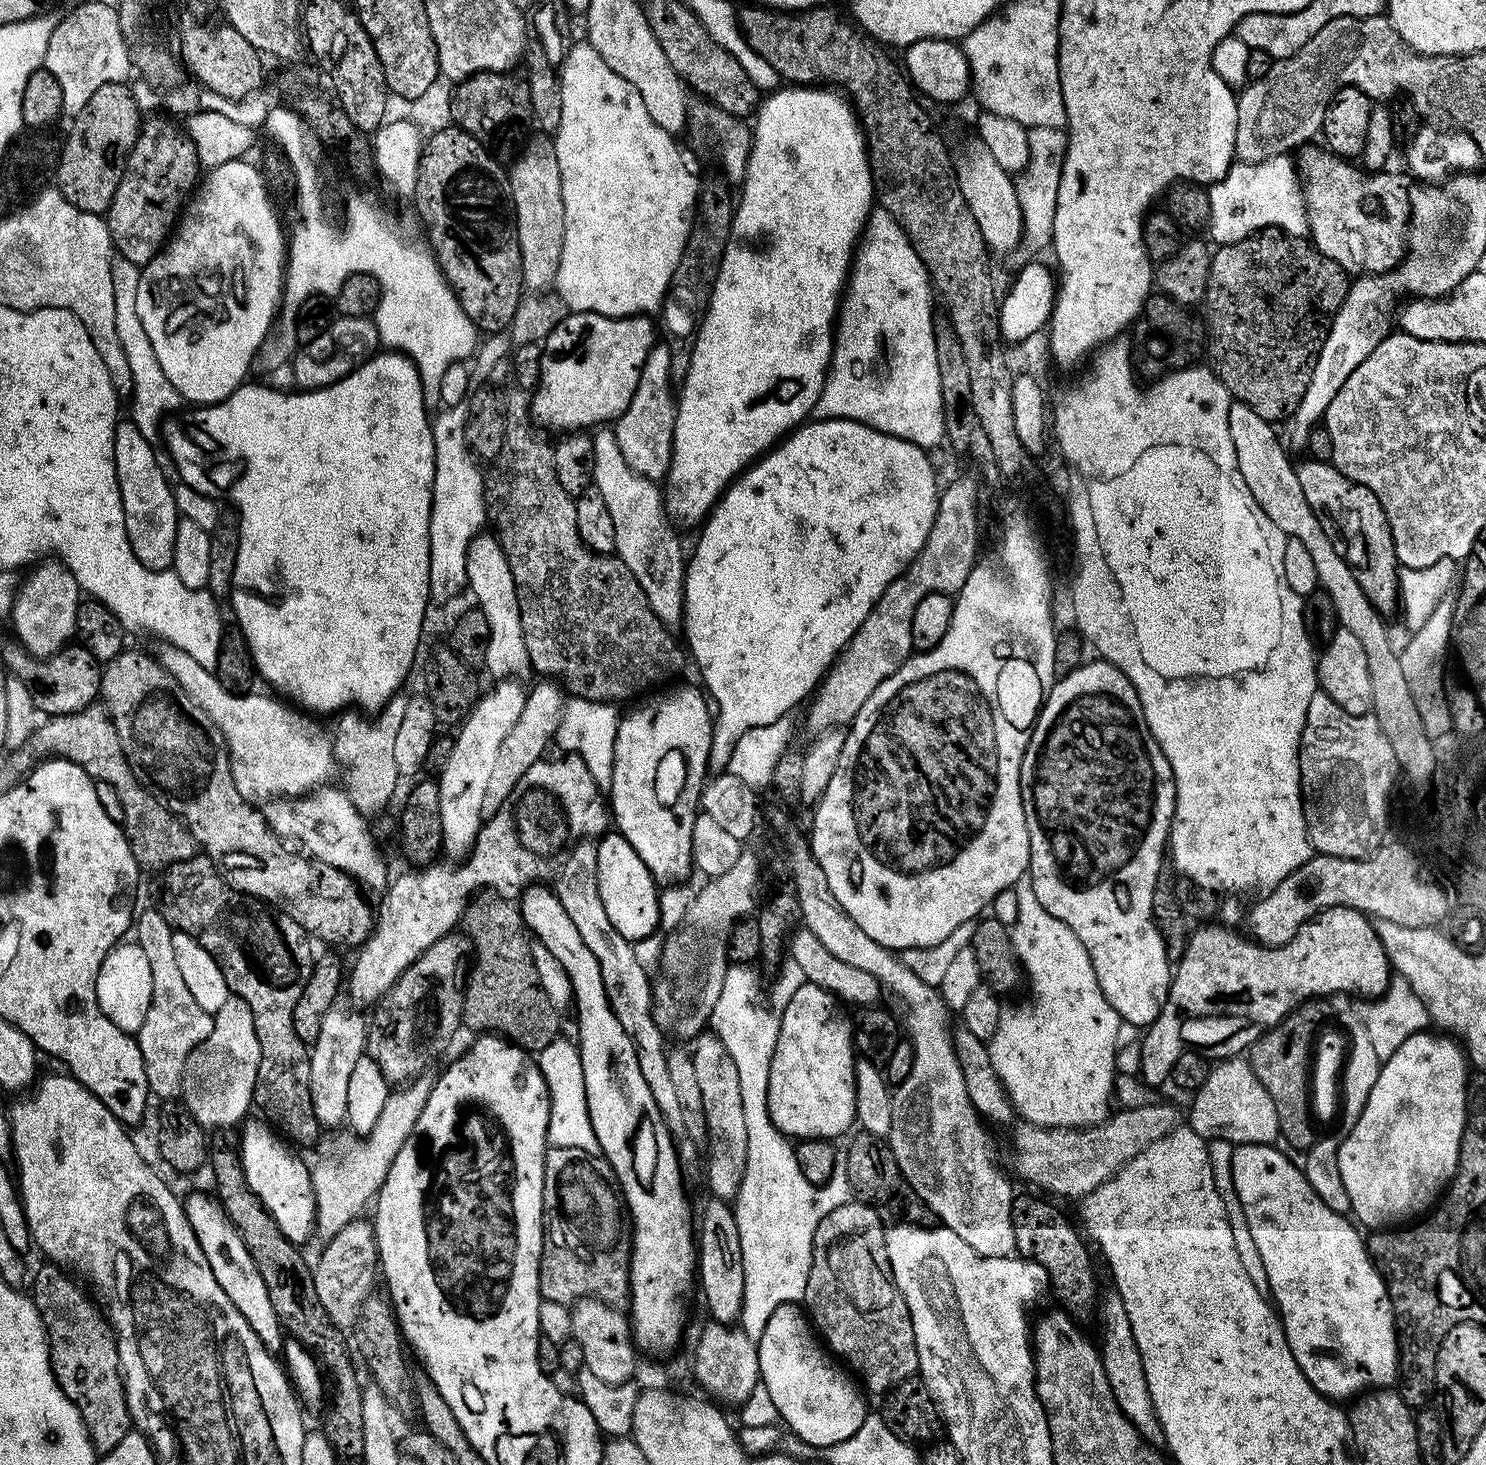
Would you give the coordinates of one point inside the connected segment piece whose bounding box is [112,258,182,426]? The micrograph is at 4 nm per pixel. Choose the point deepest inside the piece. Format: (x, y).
(153, 394)

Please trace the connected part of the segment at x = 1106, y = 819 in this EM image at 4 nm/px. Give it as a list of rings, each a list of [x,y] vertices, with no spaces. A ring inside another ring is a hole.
[[[1103,658],[1095,659],[1083,662],[1072,673],[1059,677],[1047,689],[1044,705],[1041,706],[1040,713],[1036,715],[1036,722],[1032,725],[1032,737],[1028,739],[1020,767],[1020,797],[1026,814],[1026,830],[1030,834],[1028,872],[1034,886],[1034,894],[1038,894],[1038,902],[1042,902],[1042,906],[1046,906],[1046,910],[1054,914],[1054,918],[1066,922],[1066,926],[1070,926],[1070,930],[1078,934],[1078,942],[1086,946],[1086,954],[1090,954],[1090,962],[1094,966],[1098,986],[1102,986],[1102,994],[1106,994],[1106,1002],[1114,1006],[1125,1025],[1137,1024],[1140,1030],[1144,1030],[1158,1018],[1164,1000],[1168,997],[1174,975],[1173,965],[1166,954],[1164,939],[1156,929],[1155,920],[1152,919],[1152,899],[1156,879],[1162,875],[1160,863],[1163,860],[1165,863],[1166,849],[1170,844],[1172,819],[1176,813],[1176,783],[1166,754],[1158,746],[1152,731],[1148,729],[1134,686],[1126,678],[1126,674],[1122,674],[1122,670],[1118,670]]]

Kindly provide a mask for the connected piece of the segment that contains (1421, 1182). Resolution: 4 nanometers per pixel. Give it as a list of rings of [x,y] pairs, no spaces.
[[[1430,1033],[1410,1036],[1391,1058],[1383,1061],[1378,1081],[1371,1087],[1358,1122],[1340,1141],[1339,1173],[1346,1194],[1350,1197],[1351,1213],[1363,1227],[1384,1230],[1389,1226],[1403,1225],[1427,1213],[1441,1199],[1442,1193],[1456,1175],[1460,1161],[1460,1143],[1468,1128],[1468,1060],[1455,1039],[1452,1041]]]

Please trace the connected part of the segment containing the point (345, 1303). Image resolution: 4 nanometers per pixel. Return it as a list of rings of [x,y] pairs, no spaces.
[[[357,1218],[351,1220],[334,1238],[323,1245],[320,1261],[311,1269],[314,1290],[318,1290],[318,1302],[322,1302],[322,1310],[332,1319],[333,1324],[341,1330],[351,1329],[355,1325],[358,1314],[362,1310],[362,1302],[373,1295],[372,1283],[378,1280],[378,1249],[376,1247],[376,1229],[371,1219]]]

